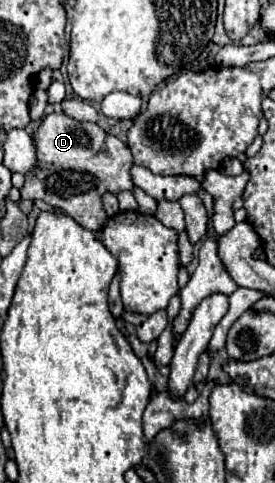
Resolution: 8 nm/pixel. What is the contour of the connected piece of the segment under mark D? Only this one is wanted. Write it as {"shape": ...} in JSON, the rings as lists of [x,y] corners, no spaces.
{"shape":[[[53,112],[43,118],[35,134],[35,146],[39,164],[25,174],[25,186],[21,188],[23,200],[43,200],[57,206],[87,230],[99,230],[105,224],[101,202],[105,192],[119,194],[123,190],[133,192],[135,188],[131,178],[133,154],[129,146],[93,122],[79,122],[67,114]]]}

